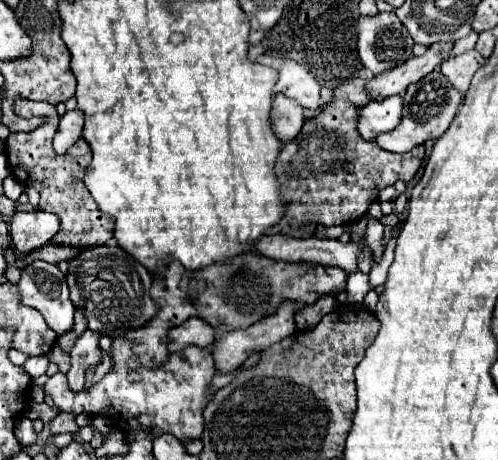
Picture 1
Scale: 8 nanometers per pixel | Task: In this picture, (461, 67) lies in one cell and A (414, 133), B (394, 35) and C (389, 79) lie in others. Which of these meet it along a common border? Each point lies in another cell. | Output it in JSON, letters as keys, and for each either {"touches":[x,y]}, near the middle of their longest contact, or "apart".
{"A":{"touches":[451,82]},"B":"apart","C":{"touches":[443,61]}}

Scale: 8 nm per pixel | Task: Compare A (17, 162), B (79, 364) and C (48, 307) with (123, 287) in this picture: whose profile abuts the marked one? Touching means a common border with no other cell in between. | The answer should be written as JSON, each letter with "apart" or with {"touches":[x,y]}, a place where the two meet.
{"A":{"touches":[87,247]},"B":{"touches":[94,331]},"C":{"touches":[68,293]}}

